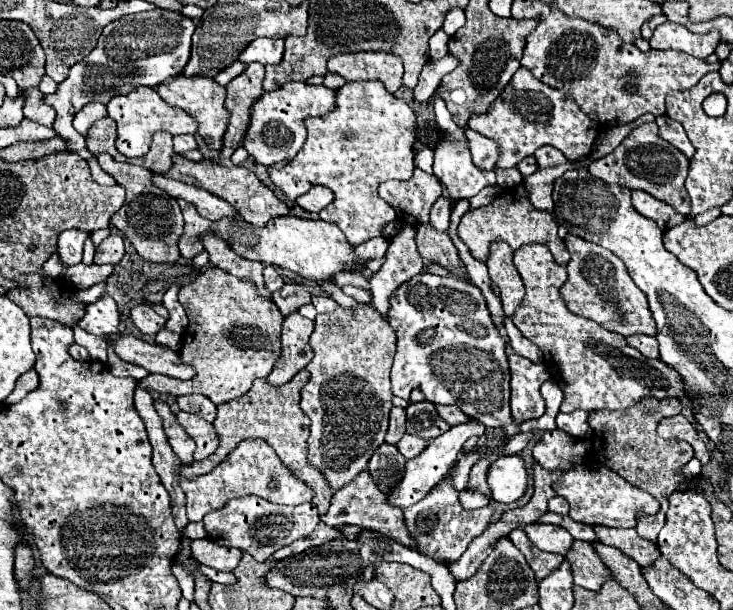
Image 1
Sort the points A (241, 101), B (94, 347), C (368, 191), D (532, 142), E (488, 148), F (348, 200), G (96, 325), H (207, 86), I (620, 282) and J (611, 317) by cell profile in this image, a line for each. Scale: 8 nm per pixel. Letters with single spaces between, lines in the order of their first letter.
A
B
C F
D
E
G
H
I J

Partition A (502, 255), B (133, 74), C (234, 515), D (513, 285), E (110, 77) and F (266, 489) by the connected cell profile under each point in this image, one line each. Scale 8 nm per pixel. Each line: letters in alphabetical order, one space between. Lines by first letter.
A D
B E
C
F

